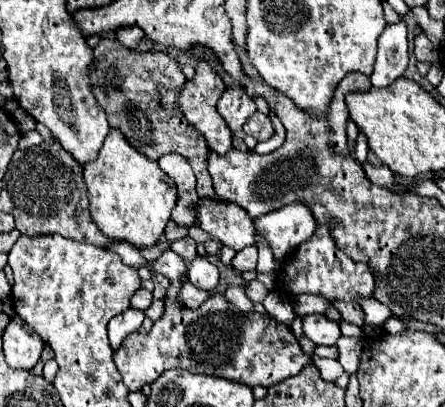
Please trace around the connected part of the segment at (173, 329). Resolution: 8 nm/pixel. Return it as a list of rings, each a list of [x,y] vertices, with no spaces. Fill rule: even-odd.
[[[112,243],[108,245],[108,249],[120,255],[124,265],[150,267],[150,271],[164,273],[170,279],[166,311],[160,321],[154,323],[150,333],[128,335],[122,341],[122,347],[114,351],[114,363],[130,391],[140,391],[142,385],[154,383],[164,371],[176,367],[204,375],[218,375],[250,387],[270,387],[300,373],[300,369],[304,369],[306,365],[312,365],[312,357],[302,351],[296,335],[288,325],[278,323],[274,317],[260,315],[256,311],[248,315],[238,313],[236,319],[236,307],[228,303],[222,293],[216,293],[210,301],[204,301],[204,305],[200,305],[198,309],[182,307],[176,301],[176,295],[178,287],[182,285],[178,277],[186,273],[186,265],[172,249],[166,249],[156,261],[146,261],[142,253],[128,243]]]

